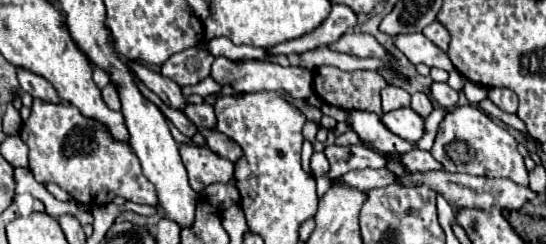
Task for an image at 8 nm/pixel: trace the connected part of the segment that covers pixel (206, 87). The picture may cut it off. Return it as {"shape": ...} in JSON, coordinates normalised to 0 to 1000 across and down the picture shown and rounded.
{"shape":[[[388,316],[366,332],[363,348],[341,352],[333,361],[335,389],[342,402],[350,385],[363,385],[366,398],[385,398],[385,389],[403,389],[407,348],[399,348]]]}

